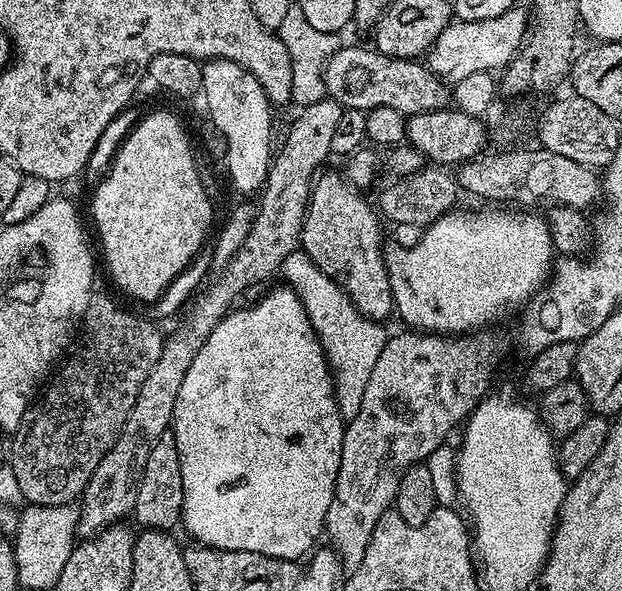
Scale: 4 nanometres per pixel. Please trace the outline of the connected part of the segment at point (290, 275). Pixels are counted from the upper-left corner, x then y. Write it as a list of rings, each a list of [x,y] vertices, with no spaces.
[[[303,250],[291,252],[285,258],[280,264],[279,275],[284,276],[283,283],[287,287],[300,295],[300,300],[308,315],[308,321],[314,326],[316,336],[324,348],[324,353],[328,356],[328,366],[332,369],[332,379],[336,385],[336,401],[340,407],[340,413],[344,415],[345,421],[350,421],[354,418],[354,414],[358,414],[358,406],[362,406],[362,394],[366,391],[366,381],[370,379],[374,365],[378,363],[378,354],[382,354],[382,346],[386,339],[385,325],[361,314],[344,289],[320,270]]]

